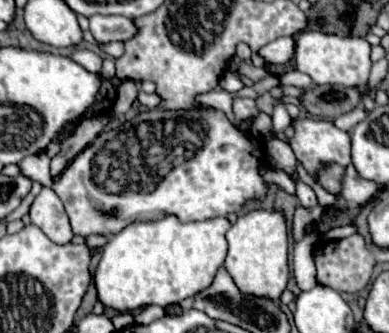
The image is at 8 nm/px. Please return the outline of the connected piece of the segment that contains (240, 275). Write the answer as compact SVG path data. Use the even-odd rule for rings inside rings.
M262 209L240 215L238 221L226 233L228 257L224 261L226 271L234 279L242 293L258 295L266 299L278 299L288 285L288 227L280 213L268 213Z

